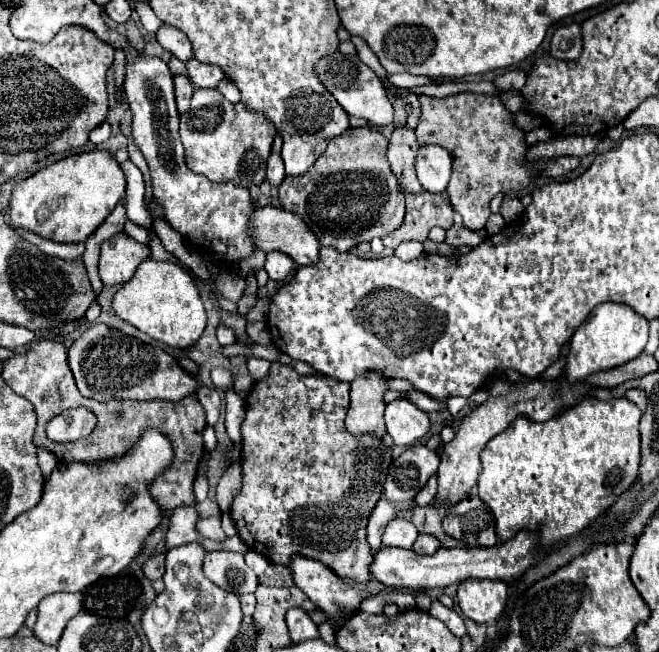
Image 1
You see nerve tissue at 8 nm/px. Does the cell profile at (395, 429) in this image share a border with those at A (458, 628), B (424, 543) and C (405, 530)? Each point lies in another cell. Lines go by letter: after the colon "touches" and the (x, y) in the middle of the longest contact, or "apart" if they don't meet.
A: apart
B: apart
C: apart

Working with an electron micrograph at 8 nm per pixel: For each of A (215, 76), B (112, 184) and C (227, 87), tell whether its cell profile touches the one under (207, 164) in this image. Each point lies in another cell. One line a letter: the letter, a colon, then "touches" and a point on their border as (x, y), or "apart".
A: touches (205, 88)
B: apart
C: touches (226, 98)

